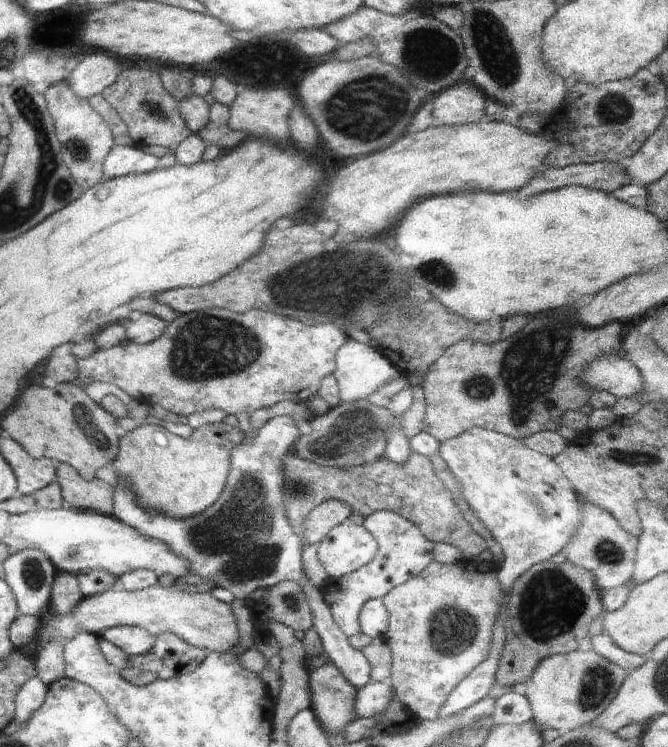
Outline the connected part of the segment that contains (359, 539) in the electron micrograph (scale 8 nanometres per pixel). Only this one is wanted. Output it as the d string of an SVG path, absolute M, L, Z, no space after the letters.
M344 520L316 547L327 576L338 579L367 565L376 554L377 542L363 524Z

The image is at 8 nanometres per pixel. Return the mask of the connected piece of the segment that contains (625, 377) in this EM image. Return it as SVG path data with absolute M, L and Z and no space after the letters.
M609 357L598 359L586 369L586 384L608 390L615 398L634 397L643 392L643 378L638 376L638 368L634 368L628 359Z

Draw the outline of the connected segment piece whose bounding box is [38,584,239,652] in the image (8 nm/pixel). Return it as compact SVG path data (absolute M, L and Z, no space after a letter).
M154 584L141 591L124 591L122 588L84 597L81 604L69 615L58 615L49 609L41 617L42 626L38 632L38 641L44 646L50 635L58 635L63 640L86 631L100 635L110 627L120 625L137 626L146 629L152 638L160 633L172 633L198 649L209 651L234 651L239 635L236 617L230 604L220 601L210 592L189 593L174 587Z

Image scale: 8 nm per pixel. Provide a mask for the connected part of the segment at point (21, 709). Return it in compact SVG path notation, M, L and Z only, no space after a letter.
M37 676L24 683L15 696L15 722L21 729L45 701L48 687Z

